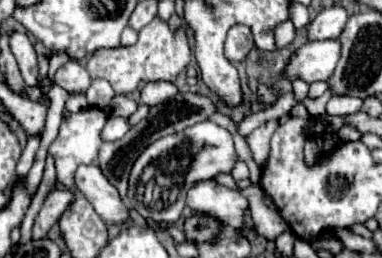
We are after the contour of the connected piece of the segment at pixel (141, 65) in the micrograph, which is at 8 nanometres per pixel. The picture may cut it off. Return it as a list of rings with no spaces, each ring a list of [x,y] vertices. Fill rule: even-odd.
[[[158,16],[144,26],[138,32],[138,42],[128,48],[106,48],[106,50],[96,50],[86,64],[86,70],[90,78],[104,78],[112,84],[116,94],[130,94],[134,92],[142,82],[152,82],[152,80],[166,80],[174,82],[176,76],[186,70],[188,62],[192,58],[192,50],[188,44],[186,28],[178,28],[176,32],[170,30],[168,22],[160,20]]]

